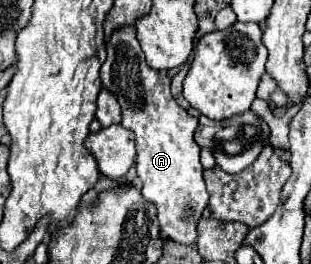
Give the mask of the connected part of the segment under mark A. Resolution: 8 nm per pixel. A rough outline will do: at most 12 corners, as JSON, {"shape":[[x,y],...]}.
{"shape":[[114,31],[102,87],[136,135],[142,195],[162,233],[196,243],[208,205],[196,119]]}

